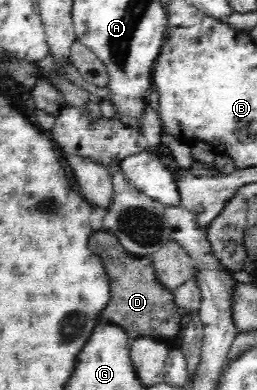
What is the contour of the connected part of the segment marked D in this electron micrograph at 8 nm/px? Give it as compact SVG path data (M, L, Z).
M104 227L93 231L87 244L101 259L110 284L110 300L100 311L100 321L123 327L131 340L140 335L162 337L162 340L177 337L183 316L182 310L173 302L173 293L156 279L151 258L140 257L126 251L120 240L105 231Z

